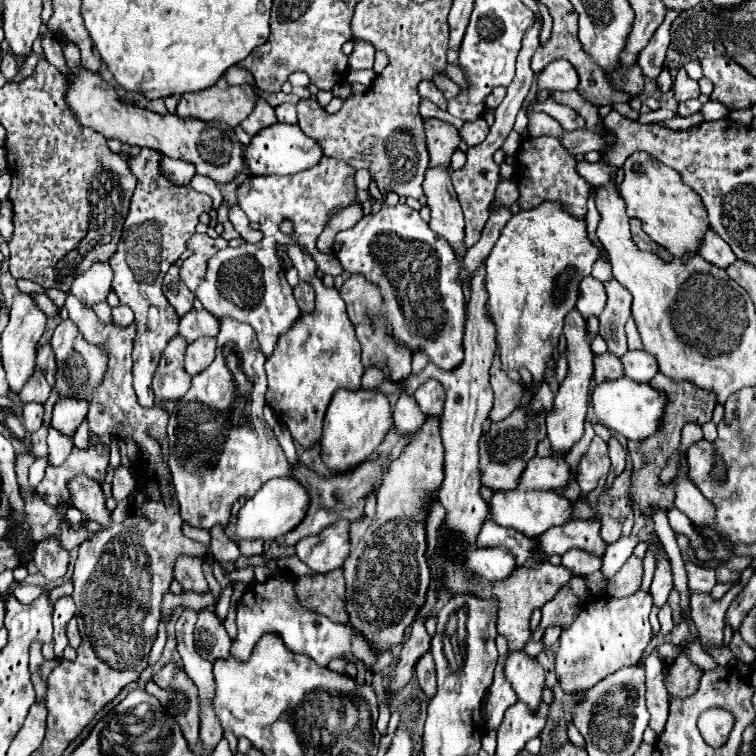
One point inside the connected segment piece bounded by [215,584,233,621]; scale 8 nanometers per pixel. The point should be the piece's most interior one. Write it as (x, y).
(223, 605)

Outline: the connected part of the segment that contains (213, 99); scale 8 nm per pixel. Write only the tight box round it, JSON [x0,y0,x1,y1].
[178,79,256,127]

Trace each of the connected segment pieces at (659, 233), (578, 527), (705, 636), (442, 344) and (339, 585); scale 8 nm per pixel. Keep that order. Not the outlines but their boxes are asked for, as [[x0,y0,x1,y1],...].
[[618,153,708,257],[532,519,606,563],[692,585,744,651],[334,203,464,369],[296,569,346,623]]

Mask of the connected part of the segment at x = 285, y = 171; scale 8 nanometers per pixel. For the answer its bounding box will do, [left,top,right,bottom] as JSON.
[244,123,322,175]

